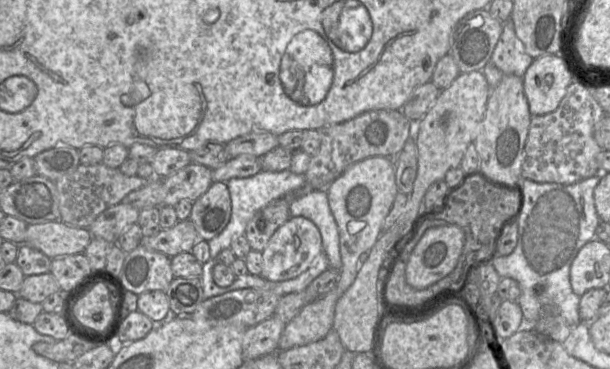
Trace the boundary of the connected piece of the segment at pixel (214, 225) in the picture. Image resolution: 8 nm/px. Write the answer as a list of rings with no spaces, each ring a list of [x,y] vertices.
[[[213,182],[207,192],[193,202],[189,220],[201,240],[210,241],[227,226],[231,199],[225,182]]]

